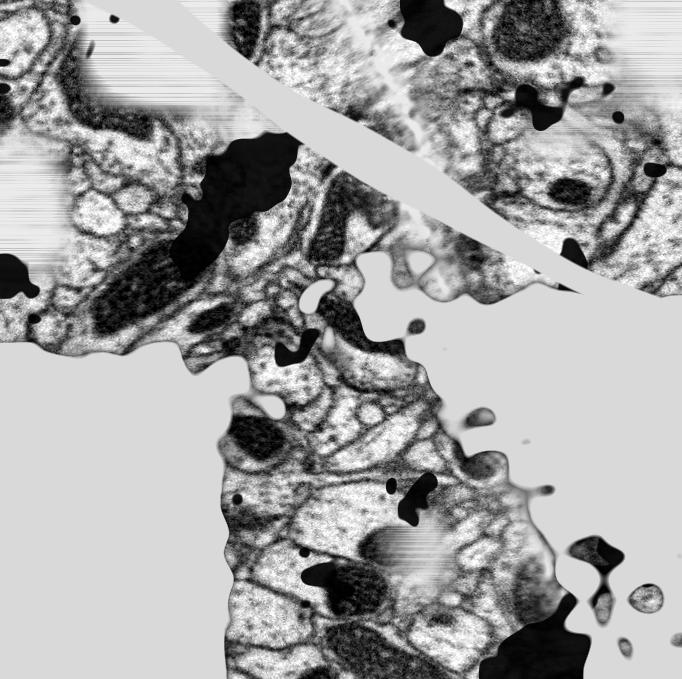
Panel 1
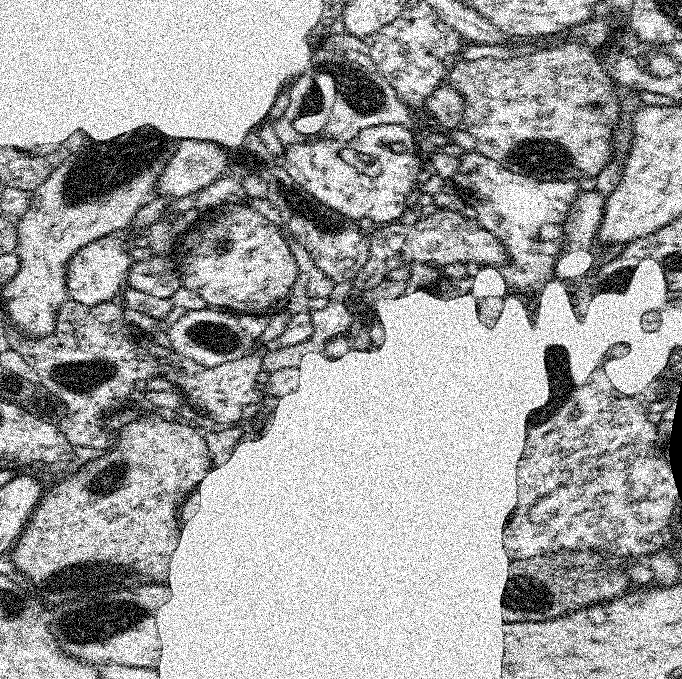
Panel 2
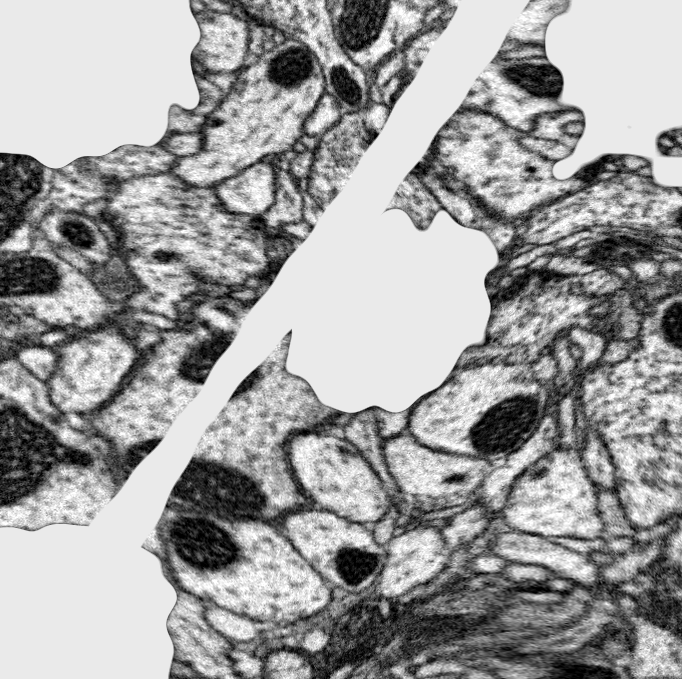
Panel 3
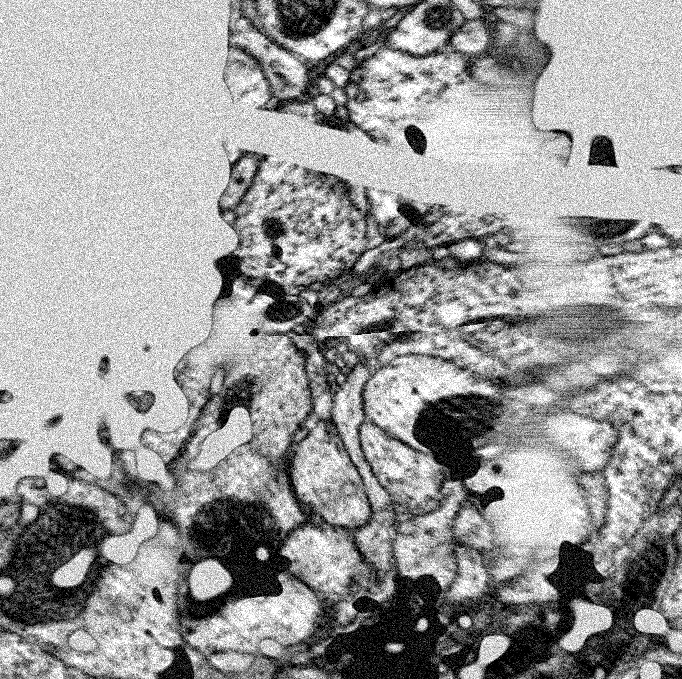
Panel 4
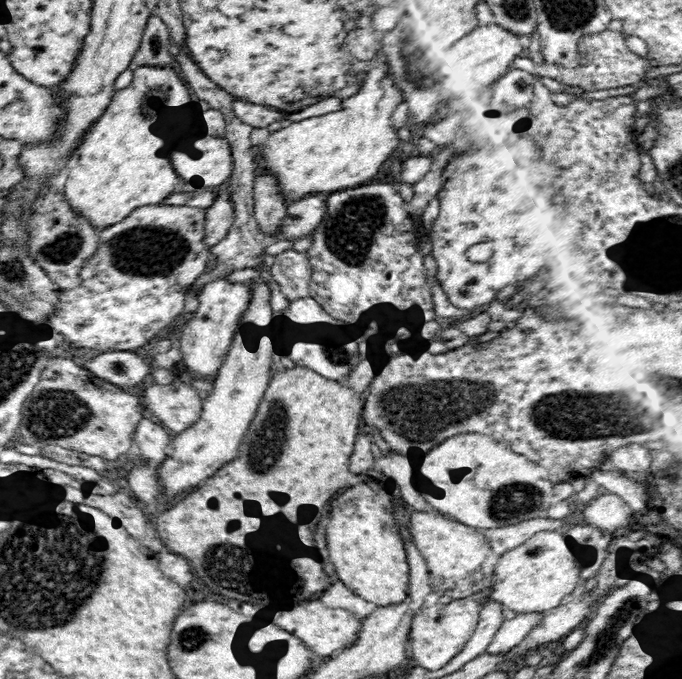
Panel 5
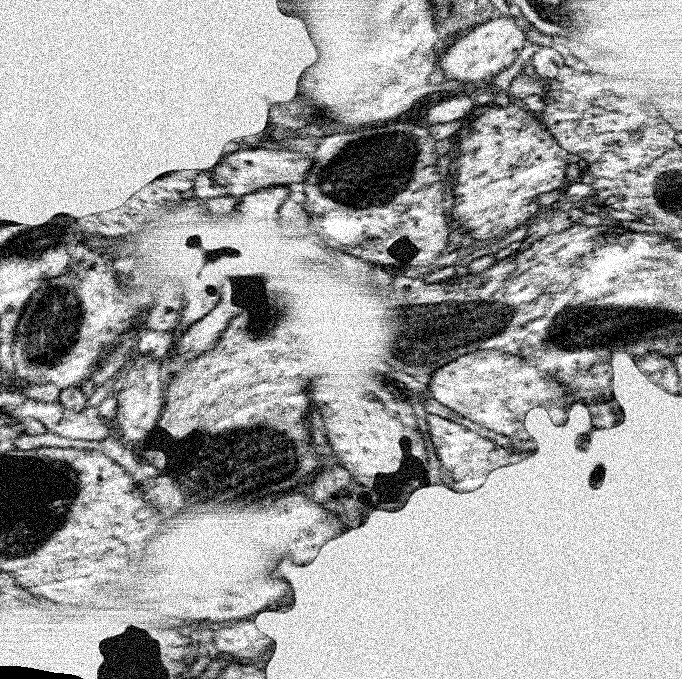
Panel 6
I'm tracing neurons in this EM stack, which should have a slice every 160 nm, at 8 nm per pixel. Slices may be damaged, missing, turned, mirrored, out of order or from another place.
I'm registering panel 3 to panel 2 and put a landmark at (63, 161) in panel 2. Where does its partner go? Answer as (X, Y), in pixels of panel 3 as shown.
(254, 70)

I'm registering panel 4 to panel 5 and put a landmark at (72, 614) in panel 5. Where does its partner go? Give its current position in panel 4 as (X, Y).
(67, 598)

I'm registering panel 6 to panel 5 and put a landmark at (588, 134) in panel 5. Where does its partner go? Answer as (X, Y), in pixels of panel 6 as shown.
(614, 104)

